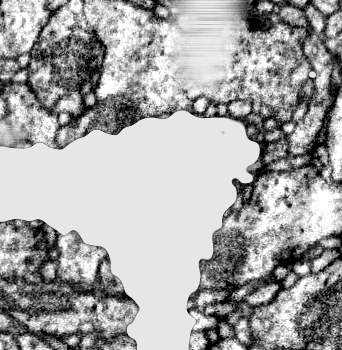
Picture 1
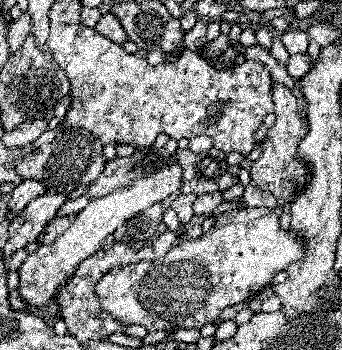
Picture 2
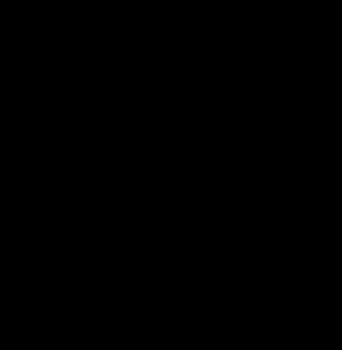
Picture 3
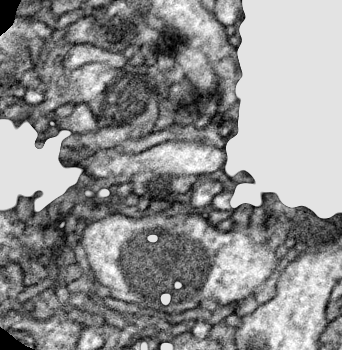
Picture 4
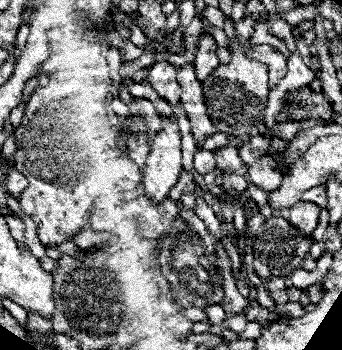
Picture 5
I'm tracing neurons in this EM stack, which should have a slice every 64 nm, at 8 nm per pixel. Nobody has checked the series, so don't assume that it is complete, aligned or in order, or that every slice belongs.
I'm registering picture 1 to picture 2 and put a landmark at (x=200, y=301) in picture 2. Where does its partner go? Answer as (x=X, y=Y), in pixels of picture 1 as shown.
(x=243, y=266)

